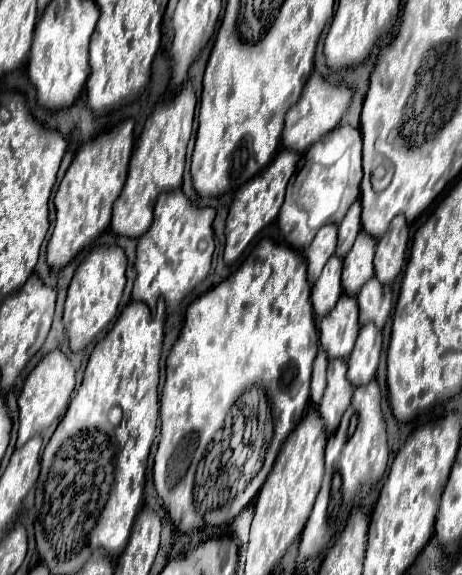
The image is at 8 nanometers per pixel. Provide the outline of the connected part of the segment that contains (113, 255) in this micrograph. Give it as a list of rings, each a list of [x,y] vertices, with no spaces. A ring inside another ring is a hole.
[[[99,246],[93,248],[75,270],[75,276],[69,284],[63,314],[63,326],[69,336],[69,346],[73,352],[85,350],[89,342],[99,332],[103,332],[109,326],[109,322],[117,316],[119,300],[125,288],[125,266],[127,258],[119,246]]]

